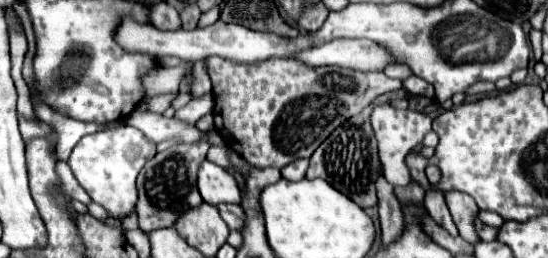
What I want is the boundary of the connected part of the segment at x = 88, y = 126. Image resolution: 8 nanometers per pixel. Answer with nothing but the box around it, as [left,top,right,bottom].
[35,103,103,161]

